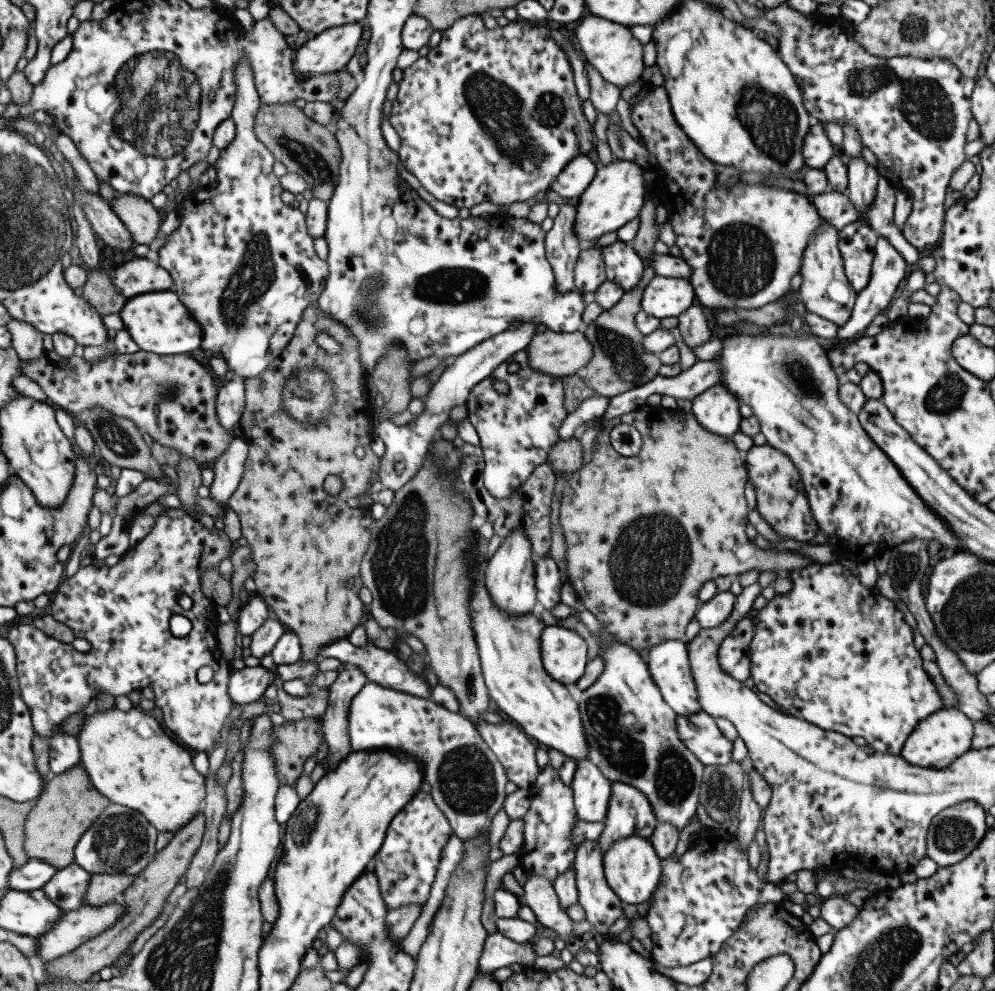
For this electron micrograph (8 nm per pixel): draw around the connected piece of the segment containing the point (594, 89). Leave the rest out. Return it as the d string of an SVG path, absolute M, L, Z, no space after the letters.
M586 63L585 71L590 87L589 99L597 112L602 112L609 117L609 114L616 110L616 103L620 100L620 88L615 84L606 82L589 63Z

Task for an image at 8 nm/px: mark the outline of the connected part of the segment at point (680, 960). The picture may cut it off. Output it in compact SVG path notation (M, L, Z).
M718 825L702 831L700 839L690 844L682 857L676 857L675 853L666 857L660 884L652 894L651 907L643 917L650 925L653 937L656 937L654 944L658 948L651 951L653 962L658 961L658 964L668 968L688 966L710 959L722 950L724 942L732 937L733 932L742 925L747 912L757 904L764 886L770 883L768 872L765 874L767 882L762 884L758 872L750 870L747 851L748 848L737 842L735 833L730 832L726 825Z

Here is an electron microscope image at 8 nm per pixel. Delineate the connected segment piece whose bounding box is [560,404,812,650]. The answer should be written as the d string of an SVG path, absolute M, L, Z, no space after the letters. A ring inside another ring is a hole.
M646 404L633 412L606 421L604 426L599 427L596 440L598 442L597 451L592 454L591 462L572 473L572 477L565 482L560 505L560 526L567 546L568 577L566 582L572 585L572 588L579 593L583 605L599 620L601 626L614 635L615 642L639 650L660 644L664 639L683 640L686 627L690 624L692 618L695 617L698 610L697 592L705 582L720 576L739 576L749 570L759 570L760 573L771 570L784 577L792 570L804 568L812 563L810 557L791 553L790 551L776 550L774 552L770 549L764 549L758 547L756 541L748 538L746 527L748 526L747 516L749 510L748 502L746 497L744 497L744 486L747 483L744 455L734 445L730 437L720 437L718 434L708 432L708 430L705 430L698 424L696 417L692 414L688 412L682 413L678 409L671 411L660 407L658 416L654 416ZM620 424L634 426L641 435L643 446L637 456L621 456L610 445L611 430Z

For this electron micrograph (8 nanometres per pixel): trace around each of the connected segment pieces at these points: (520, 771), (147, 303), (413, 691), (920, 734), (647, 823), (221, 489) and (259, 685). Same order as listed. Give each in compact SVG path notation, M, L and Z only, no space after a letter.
M476 721L484 742L502 763L508 780L518 789L531 790L539 774L535 750L528 735L518 727L503 722L492 724L487 721Z
M174 290L145 292L130 297L119 315L123 320L123 328L130 333L140 350L161 355L173 355L188 354L196 348L201 348L202 328L198 320L194 322L190 310L186 310Z
M341 638L321 648L318 659L322 660L324 658L337 658L341 662L349 662L359 668L359 671L366 676L368 682L376 682L383 687L390 687L392 690L405 692L418 698L431 698L431 686L428 682L410 672L408 665L404 661L401 661L394 651L381 649L377 647L377 644L369 643L357 647L352 645L348 641L348 638Z
M956 707L937 710L916 725L901 748L900 756L914 766L936 770L946 768L971 749L973 723L971 718Z
M613 782L604 832L599 836L603 854L614 842L638 835L648 838L659 825L650 801L637 788Z
M236 433L222 457L213 463L214 481L209 486L209 497L219 504L227 504L241 482L247 460L248 444Z
M264 666L244 667L233 670L228 681L228 694L238 705L261 700L266 688L274 683L274 674Z

